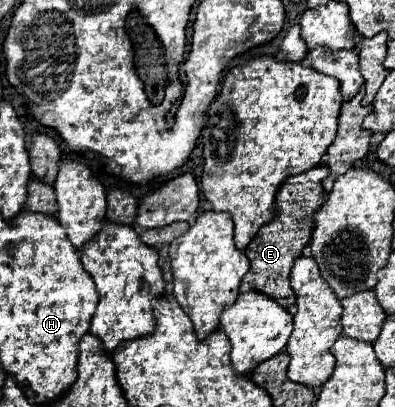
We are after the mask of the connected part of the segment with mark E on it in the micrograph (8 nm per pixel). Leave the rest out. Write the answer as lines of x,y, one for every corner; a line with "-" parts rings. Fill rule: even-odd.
318,164
314,170
306,170
304,174
296,174
286,178
286,182
280,186
276,194
274,204
274,218
264,224
258,234
252,238
252,242
246,246
244,254
250,260
250,270
242,278
240,292
246,290
258,290
274,298
280,306
290,308
294,304
294,290
290,288
290,268
294,260
302,254
302,248
310,242
310,234
314,228
312,214
322,206
324,202
324,188
322,180
328,176
328,166

